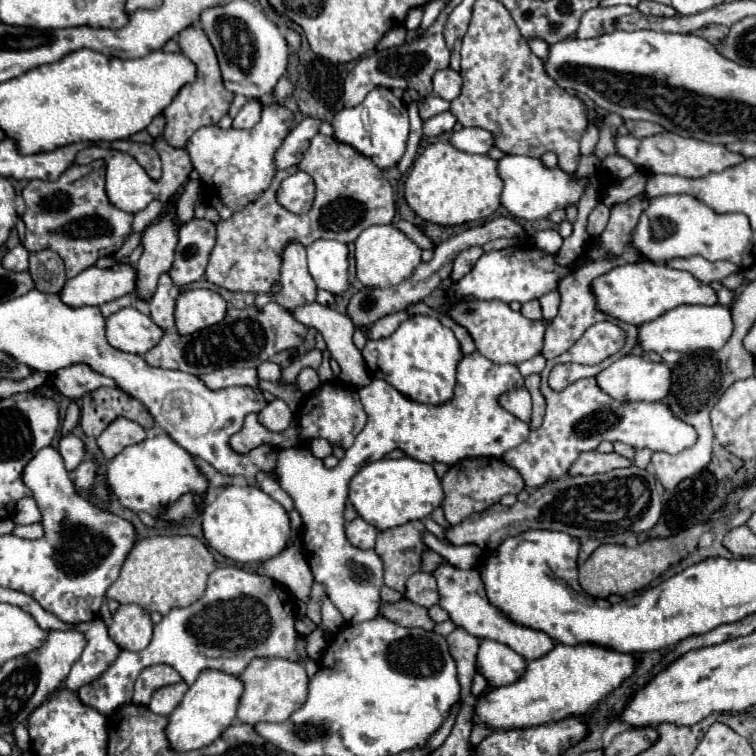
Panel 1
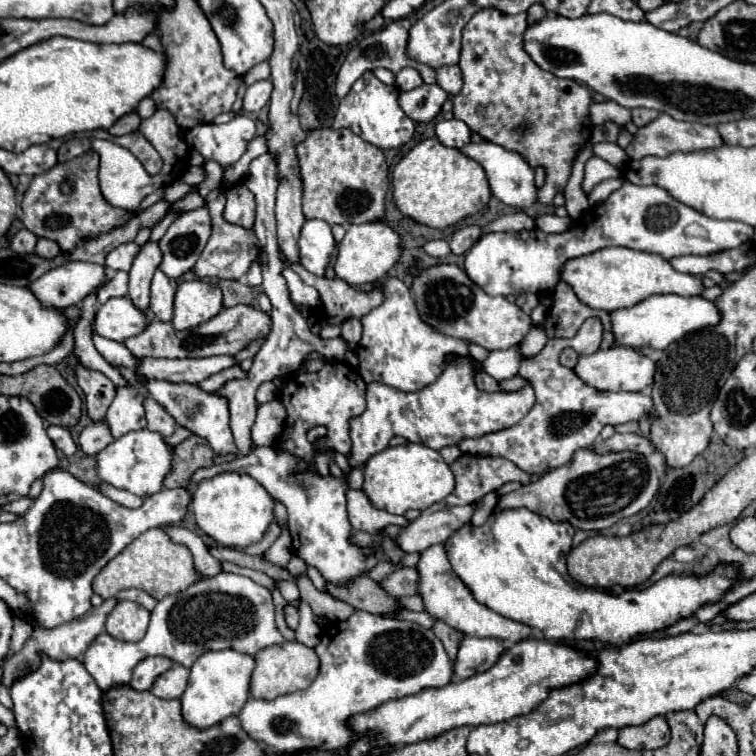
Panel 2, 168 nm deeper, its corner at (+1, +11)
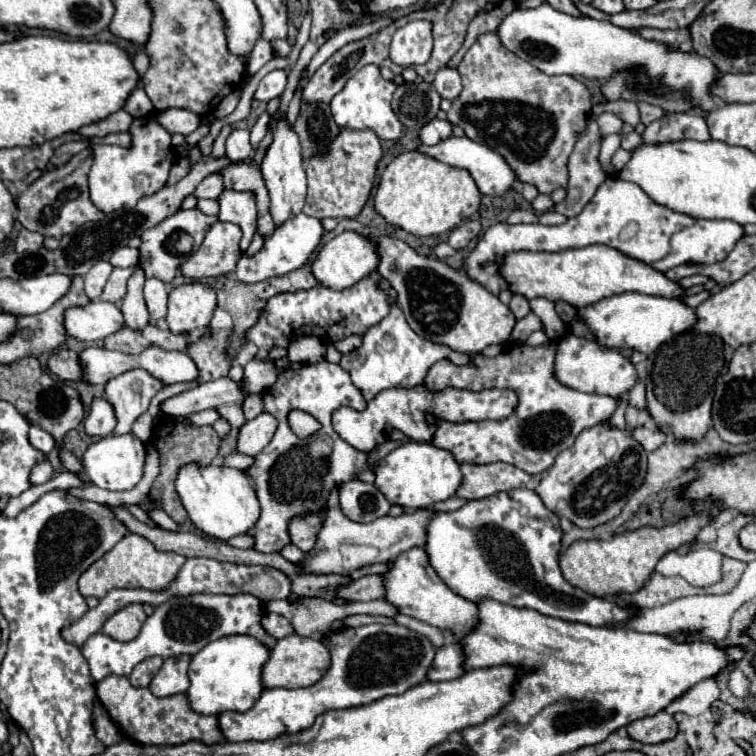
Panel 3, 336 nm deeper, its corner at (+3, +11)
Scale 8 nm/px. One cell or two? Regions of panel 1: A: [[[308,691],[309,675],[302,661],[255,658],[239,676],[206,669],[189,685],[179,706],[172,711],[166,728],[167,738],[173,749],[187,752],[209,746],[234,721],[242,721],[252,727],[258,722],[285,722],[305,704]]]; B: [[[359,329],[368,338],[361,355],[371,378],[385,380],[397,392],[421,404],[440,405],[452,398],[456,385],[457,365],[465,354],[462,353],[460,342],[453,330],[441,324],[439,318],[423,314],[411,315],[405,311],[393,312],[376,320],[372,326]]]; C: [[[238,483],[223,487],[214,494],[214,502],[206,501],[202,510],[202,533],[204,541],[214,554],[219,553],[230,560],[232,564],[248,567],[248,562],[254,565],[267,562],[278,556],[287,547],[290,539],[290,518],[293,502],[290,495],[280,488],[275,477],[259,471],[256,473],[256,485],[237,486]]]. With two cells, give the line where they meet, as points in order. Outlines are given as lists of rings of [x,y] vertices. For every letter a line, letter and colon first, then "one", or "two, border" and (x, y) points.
A: two, border (239, 676), (243, 684), (243, 691), (237, 706), (237, 720)
B: two, border (411, 315), (404, 319), (389, 335), (378, 339), (368, 339)
C: two, border (256, 485), (275, 499), (289, 514)

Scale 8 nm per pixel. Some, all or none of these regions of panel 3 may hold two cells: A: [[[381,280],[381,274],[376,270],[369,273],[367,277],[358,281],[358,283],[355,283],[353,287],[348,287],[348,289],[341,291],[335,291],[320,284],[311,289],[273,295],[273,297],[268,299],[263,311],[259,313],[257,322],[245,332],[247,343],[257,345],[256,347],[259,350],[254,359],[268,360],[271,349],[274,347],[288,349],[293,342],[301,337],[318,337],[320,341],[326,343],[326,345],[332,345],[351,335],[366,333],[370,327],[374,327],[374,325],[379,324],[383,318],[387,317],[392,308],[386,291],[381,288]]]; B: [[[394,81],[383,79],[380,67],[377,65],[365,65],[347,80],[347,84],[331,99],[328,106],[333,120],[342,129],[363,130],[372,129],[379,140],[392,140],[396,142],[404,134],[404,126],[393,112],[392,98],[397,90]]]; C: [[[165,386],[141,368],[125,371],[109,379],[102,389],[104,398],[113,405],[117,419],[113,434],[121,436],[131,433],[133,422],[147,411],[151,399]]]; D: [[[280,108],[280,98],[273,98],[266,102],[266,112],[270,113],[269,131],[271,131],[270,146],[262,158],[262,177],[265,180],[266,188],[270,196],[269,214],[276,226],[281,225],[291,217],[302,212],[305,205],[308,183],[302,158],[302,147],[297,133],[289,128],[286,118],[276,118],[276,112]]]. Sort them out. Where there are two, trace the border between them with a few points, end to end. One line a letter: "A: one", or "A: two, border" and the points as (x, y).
A: one
B: one
C: one
D: one

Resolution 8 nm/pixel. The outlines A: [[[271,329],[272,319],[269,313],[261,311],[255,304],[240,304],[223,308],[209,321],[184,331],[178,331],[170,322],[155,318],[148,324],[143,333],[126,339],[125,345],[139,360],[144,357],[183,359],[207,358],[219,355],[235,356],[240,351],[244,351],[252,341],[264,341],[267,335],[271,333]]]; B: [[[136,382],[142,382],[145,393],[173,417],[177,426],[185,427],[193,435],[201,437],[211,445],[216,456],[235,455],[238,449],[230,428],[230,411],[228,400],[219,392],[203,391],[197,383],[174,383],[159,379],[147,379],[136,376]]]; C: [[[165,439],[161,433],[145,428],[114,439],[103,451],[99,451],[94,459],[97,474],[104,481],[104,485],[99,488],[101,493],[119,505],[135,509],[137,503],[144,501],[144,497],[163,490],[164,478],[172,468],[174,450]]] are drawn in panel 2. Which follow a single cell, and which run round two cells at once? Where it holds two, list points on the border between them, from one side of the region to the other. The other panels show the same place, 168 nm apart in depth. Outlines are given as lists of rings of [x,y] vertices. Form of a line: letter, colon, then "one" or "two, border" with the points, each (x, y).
A: one
B: one
C: two, border (104, 483), (124, 488), (143, 498)

